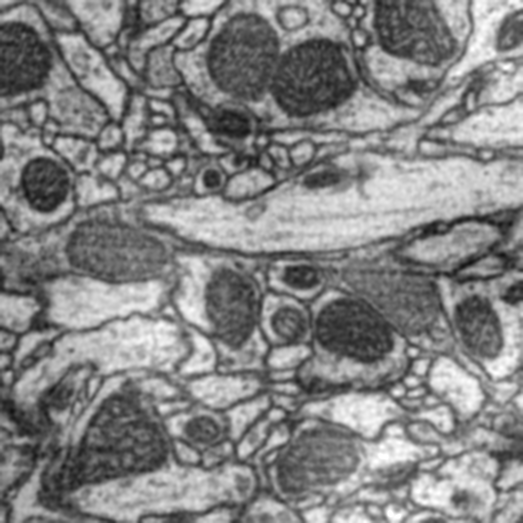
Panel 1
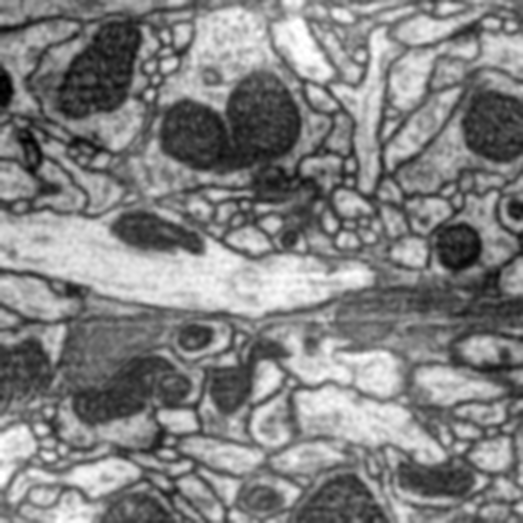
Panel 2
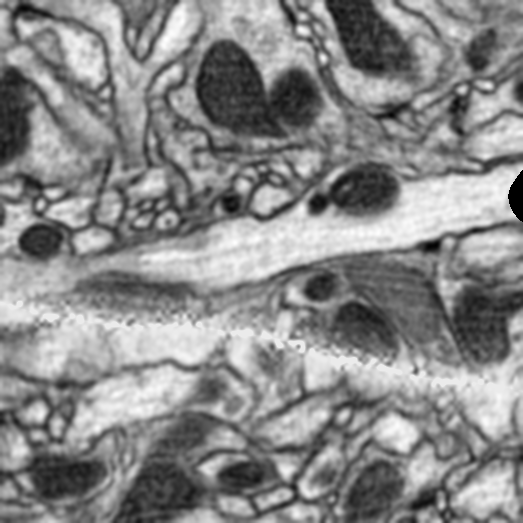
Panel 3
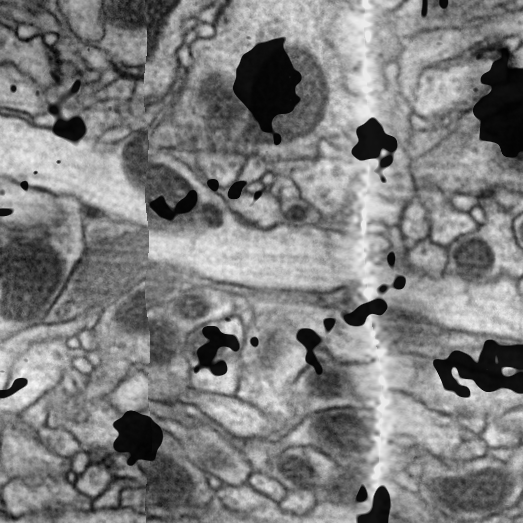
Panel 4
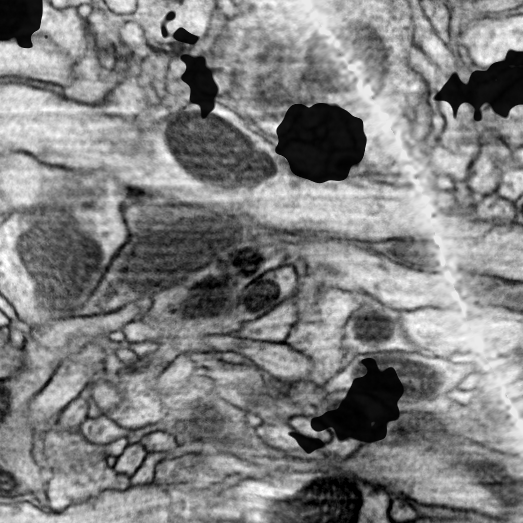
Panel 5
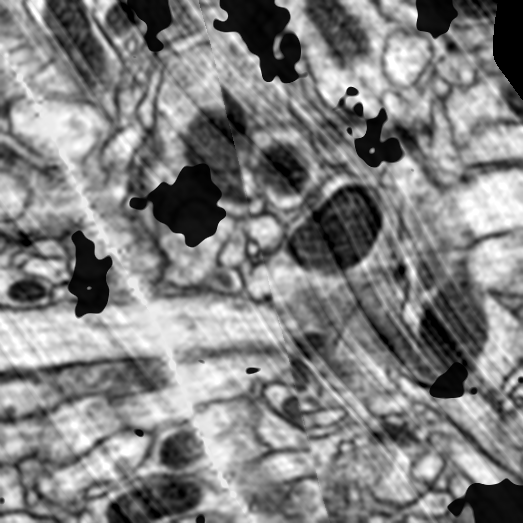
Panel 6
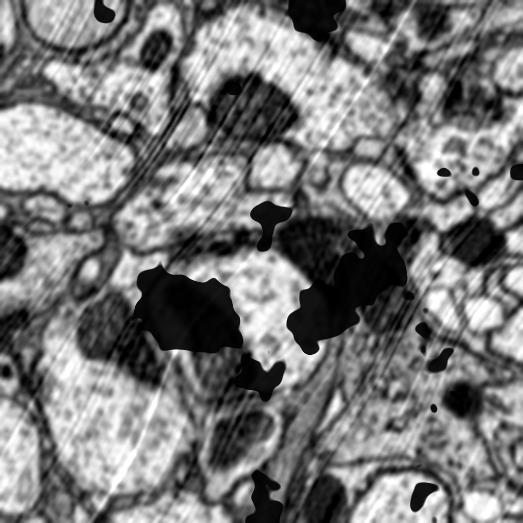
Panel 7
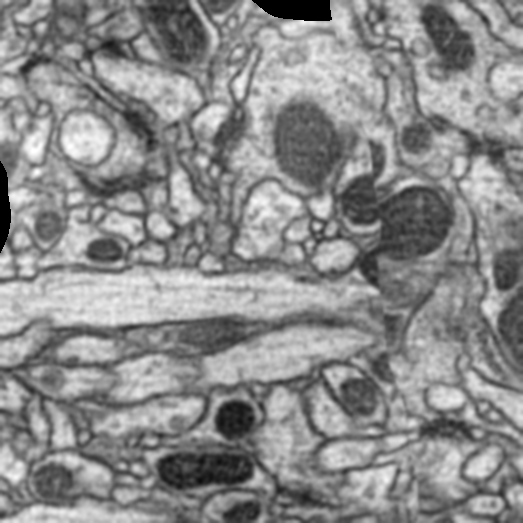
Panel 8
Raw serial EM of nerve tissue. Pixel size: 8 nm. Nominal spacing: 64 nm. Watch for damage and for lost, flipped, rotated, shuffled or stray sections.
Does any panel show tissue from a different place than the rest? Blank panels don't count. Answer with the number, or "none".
7

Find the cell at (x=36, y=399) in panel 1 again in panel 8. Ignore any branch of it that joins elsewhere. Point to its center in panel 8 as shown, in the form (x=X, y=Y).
(x=166, y=416)

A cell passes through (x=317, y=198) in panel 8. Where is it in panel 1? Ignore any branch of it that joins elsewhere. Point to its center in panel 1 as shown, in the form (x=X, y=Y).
(x=280, y=154)

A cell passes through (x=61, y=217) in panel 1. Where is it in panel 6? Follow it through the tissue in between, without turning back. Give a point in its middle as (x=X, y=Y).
(x=5, y=287)

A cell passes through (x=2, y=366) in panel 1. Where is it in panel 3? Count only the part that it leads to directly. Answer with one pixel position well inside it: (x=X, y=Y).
(x=34, y=412)

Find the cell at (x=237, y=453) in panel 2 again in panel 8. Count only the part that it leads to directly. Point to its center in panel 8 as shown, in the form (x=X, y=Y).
(x=338, y=455)

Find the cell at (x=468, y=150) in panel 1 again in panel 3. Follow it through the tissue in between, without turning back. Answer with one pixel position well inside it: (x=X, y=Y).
(x=435, y=156)

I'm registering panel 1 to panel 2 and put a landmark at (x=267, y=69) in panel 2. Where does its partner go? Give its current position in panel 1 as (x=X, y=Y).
(x=239, y=9)

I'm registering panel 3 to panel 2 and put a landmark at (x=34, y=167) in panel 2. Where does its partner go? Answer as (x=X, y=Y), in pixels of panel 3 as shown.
(x=456, y=131)

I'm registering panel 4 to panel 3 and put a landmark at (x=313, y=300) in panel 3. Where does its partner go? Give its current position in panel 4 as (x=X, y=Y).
(x=202, y=316)

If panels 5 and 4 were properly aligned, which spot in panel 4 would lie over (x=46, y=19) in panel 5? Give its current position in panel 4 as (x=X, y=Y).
(x=12, y=49)

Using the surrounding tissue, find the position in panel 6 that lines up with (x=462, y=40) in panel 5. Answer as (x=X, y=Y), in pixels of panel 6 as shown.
(x=103, y=125)

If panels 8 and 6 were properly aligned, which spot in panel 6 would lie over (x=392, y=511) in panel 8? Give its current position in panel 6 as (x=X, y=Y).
(x=341, y=479)

